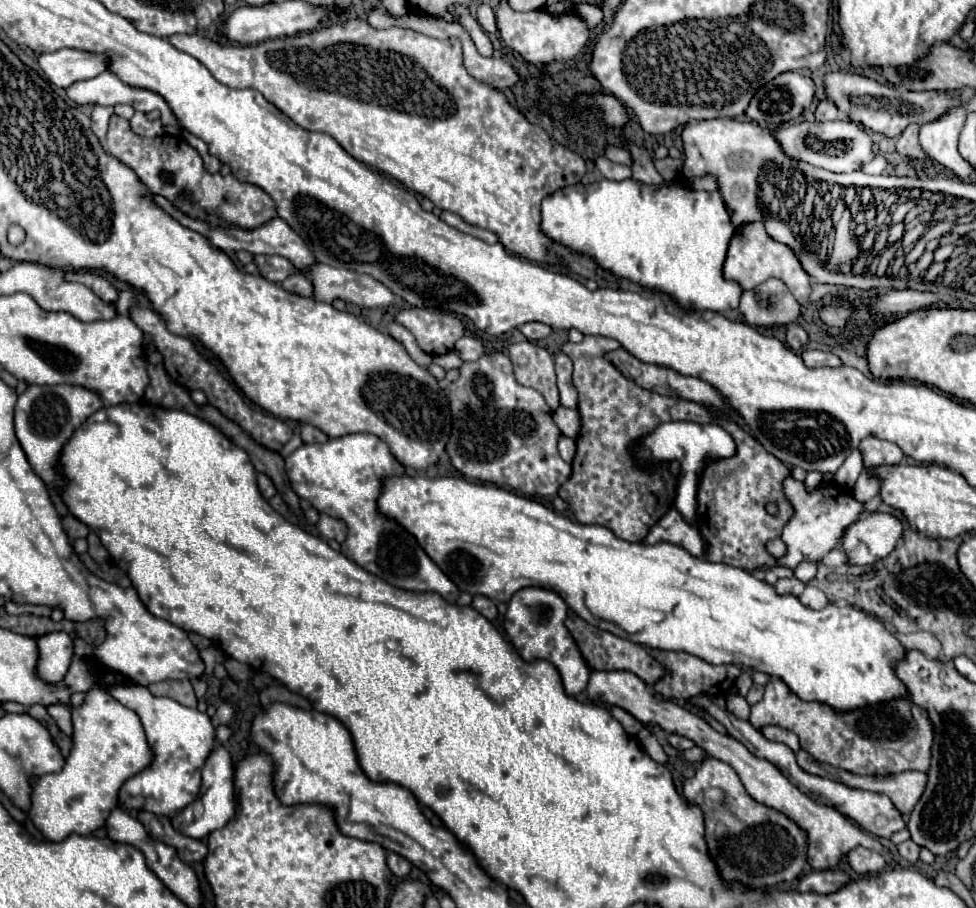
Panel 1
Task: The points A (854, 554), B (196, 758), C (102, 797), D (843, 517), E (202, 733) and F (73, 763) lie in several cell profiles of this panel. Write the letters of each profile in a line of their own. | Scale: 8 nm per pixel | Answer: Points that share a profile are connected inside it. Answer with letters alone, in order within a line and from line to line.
A
B E
C F
D

